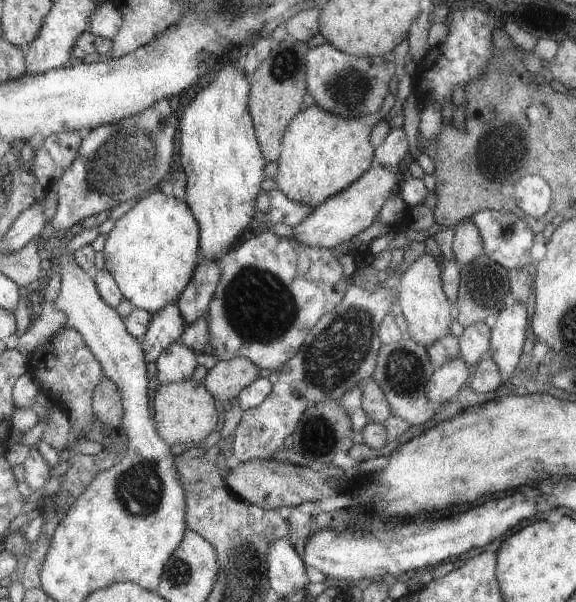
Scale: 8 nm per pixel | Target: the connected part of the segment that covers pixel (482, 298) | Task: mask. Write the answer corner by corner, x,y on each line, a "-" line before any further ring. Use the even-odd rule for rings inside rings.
485,254
479,255
473,262
461,265
458,291
455,319
464,327
473,323
483,323
487,316
497,315
511,302
508,269

